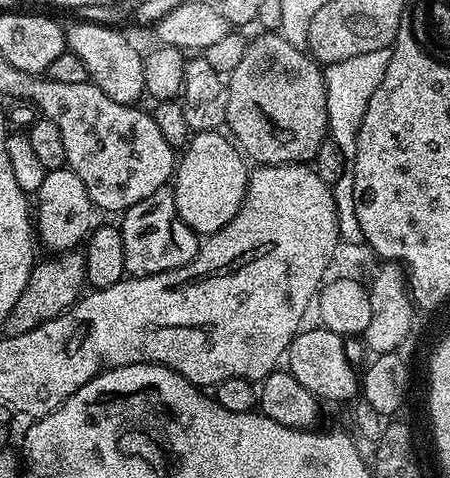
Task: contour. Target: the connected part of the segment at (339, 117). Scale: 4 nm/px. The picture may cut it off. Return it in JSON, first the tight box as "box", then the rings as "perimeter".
{"box":[322,49,389,156],"perimeter":[[[389,49],[377,50],[364,56],[352,56],[352,60],[331,62],[322,70],[322,79],[326,85],[328,138],[342,149],[343,155],[353,156],[356,152],[356,140],[364,112],[368,112],[368,100],[372,100],[372,92],[380,88],[380,80],[384,80],[389,59]]]}

